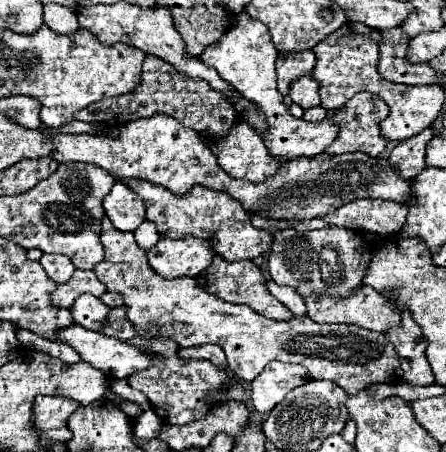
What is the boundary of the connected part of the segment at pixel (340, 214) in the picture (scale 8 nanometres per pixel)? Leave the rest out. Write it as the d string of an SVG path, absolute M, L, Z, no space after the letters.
M364 198L364 200L354 200L350 204L344 204L342 208L326 214L326 216L320 216L320 218L312 218L312 220L304 220L304 222L286 222L286 220L268 220L268 218L260 218L260 216L254 216L250 214L252 218L252 224L254 228L262 228L270 234L276 234L280 230L286 230L286 228L298 228L298 230L316 230L316 228L326 228L326 226L342 226L342 228L350 228L350 230L368 230L368 232L376 232L380 236L392 236L392 234L398 234L400 228L404 226L406 222L406 214L408 214L408 206L406 204L398 204L398 202L390 202L390 200L370 200L370 198Z

